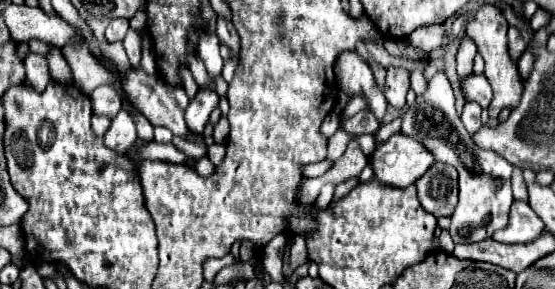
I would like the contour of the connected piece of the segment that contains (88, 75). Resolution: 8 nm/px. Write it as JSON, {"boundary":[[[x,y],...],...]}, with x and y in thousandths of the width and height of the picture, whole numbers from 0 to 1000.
{"boundary":[[[148,152],[119,159],[112,173],[112,187],[115,187],[115,201],[133,256],[133,291],[151,325],[162,325],[180,291],[198,291],[202,263],[195,256],[195,242],[177,228],[177,215],[155,180],[155,166]]]}

